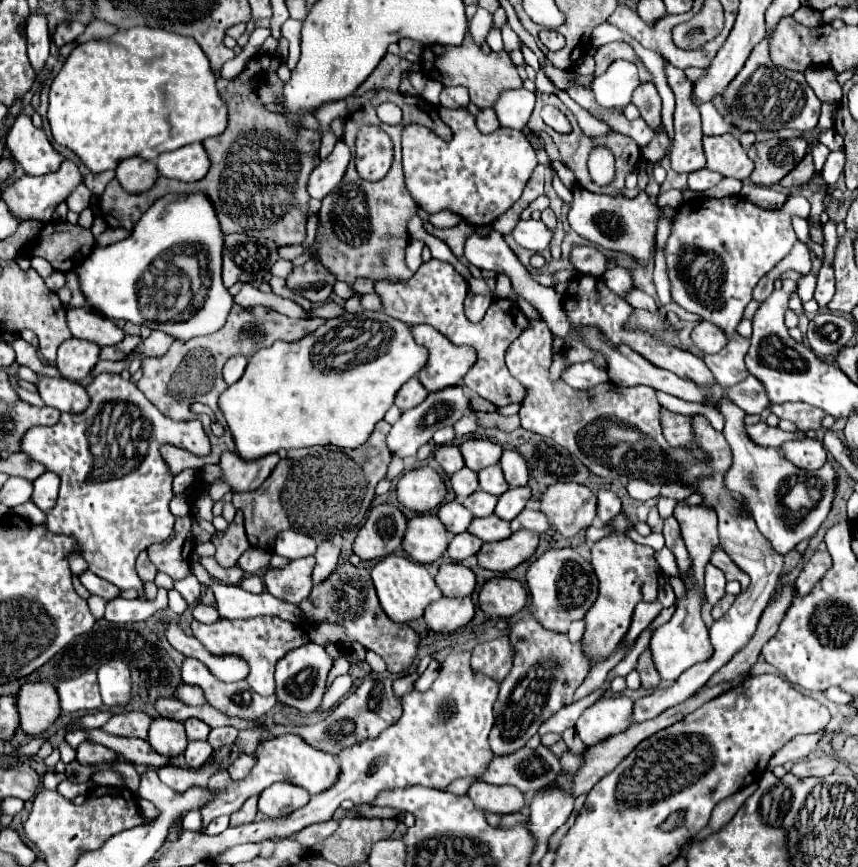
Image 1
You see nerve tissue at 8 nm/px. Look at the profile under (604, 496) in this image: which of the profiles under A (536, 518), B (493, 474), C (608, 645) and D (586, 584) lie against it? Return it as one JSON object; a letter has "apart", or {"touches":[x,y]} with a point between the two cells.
{"A":"apart","B":"apart","C":{"touches":[614,517]},"D":"apart"}

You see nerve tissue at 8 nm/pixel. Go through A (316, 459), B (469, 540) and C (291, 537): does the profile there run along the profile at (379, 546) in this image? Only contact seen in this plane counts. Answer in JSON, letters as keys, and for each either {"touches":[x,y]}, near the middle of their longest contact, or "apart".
{"A":{"touches":[366,516]},"B":"apart","C":"apart"}

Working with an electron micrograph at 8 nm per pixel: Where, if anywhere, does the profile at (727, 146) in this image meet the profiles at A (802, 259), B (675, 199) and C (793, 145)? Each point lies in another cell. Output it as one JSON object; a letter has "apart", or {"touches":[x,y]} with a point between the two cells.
{"A":"apart","B":"apart","C":{"touches":[751,160]}}

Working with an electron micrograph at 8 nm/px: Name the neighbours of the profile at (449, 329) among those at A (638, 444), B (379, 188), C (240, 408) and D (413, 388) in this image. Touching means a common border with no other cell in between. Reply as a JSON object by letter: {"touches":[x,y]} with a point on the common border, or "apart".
{"A":{"touches":[509,369]},"B":{"touches":[395,278]},"C":{"touches":[395,318]},"D":"apart"}

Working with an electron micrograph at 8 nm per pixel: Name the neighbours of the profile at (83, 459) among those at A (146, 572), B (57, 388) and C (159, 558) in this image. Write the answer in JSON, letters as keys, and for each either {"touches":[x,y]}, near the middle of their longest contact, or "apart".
{"A":{"touches":[135,567]},"B":{"touches":[87,405]},"C":{"touches":[167,539]}}

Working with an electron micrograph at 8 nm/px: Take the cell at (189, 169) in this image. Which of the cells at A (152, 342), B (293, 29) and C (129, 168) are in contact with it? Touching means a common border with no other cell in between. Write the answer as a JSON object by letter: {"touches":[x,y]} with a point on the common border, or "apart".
{"A":"apart","B":"apart","C":{"touches":[156,167]}}

